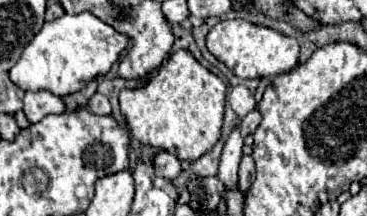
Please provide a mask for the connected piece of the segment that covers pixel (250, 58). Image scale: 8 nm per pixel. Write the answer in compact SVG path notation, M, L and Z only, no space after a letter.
M244 19L220 21L206 35L208 51L224 63L236 77L252 79L252 77L270 77L292 71L298 65L298 43L292 37L286 37L274 29L254 25Z

